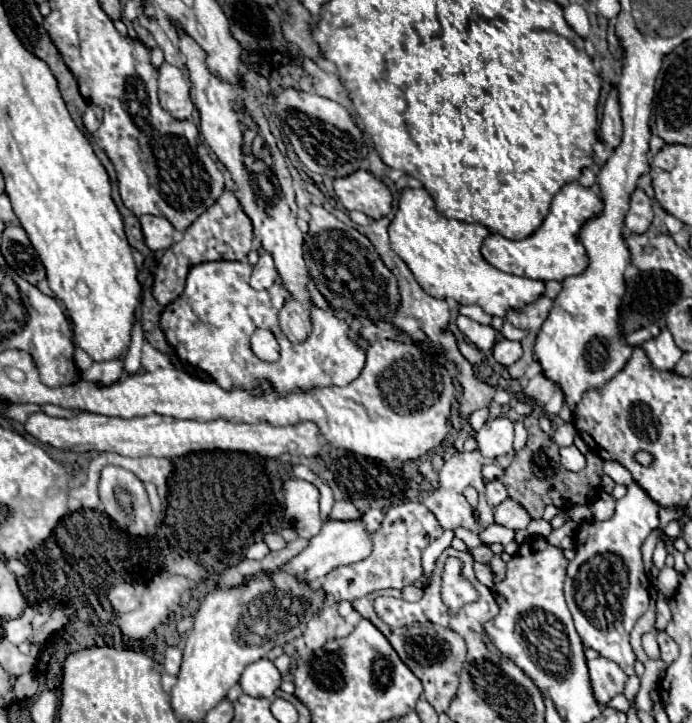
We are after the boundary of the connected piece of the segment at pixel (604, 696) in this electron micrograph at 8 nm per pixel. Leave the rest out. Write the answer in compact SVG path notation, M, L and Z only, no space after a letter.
M599 656L595 660L589 660L587 668L589 668L589 682L593 688L593 696L597 698L599 704L607 706L611 698L625 692L627 674L615 662Z

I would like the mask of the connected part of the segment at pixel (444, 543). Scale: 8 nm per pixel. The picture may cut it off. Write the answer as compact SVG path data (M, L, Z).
M445 530L441 538L437 538L429 544L429 548L423 552L423 570L425 570L425 574L431 574L431 570L435 566L435 560L441 556L441 552L445 548L451 546L451 540L453 540L453 530Z

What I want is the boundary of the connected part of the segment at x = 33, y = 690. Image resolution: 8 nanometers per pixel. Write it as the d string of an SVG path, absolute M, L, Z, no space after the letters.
M23 674L23 676L19 676L15 680L13 690L15 690L15 694L17 694L19 700L33 698L37 694L37 680L33 678L33 674Z

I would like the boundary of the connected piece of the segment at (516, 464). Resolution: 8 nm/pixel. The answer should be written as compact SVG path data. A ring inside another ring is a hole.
M527 416L523 420L529 438L523 450L519 450L513 458L513 462L509 464L509 468L505 470L501 482L505 484L509 496L513 500L517 500L519 504L525 506L525 510L531 514L531 518L539 520L543 516L545 506L553 504L557 508L569 510L575 504L589 504L593 498L597 498L597 494L601 492L601 476L604 475L603 463L604 460L589 451L586 455L586 466L581 472L571 472L565 470L559 462L559 446L551 440L549 434L545 434L539 428L539 422L535 416Z

